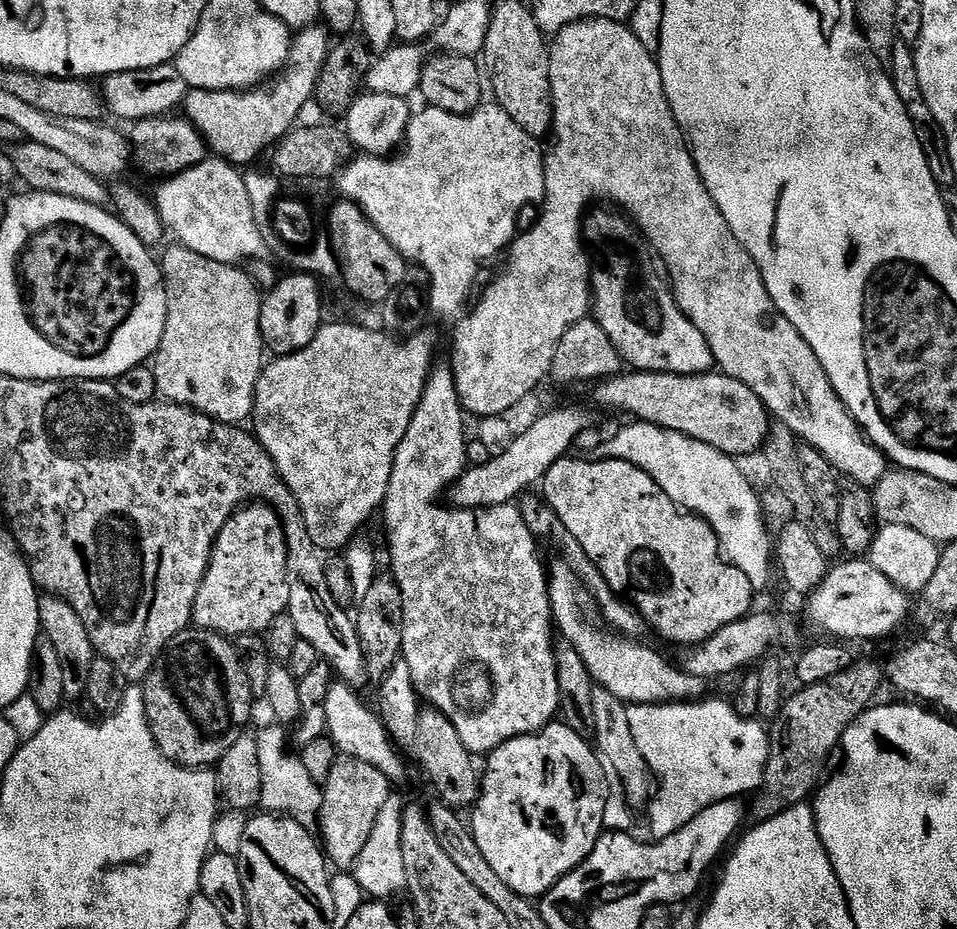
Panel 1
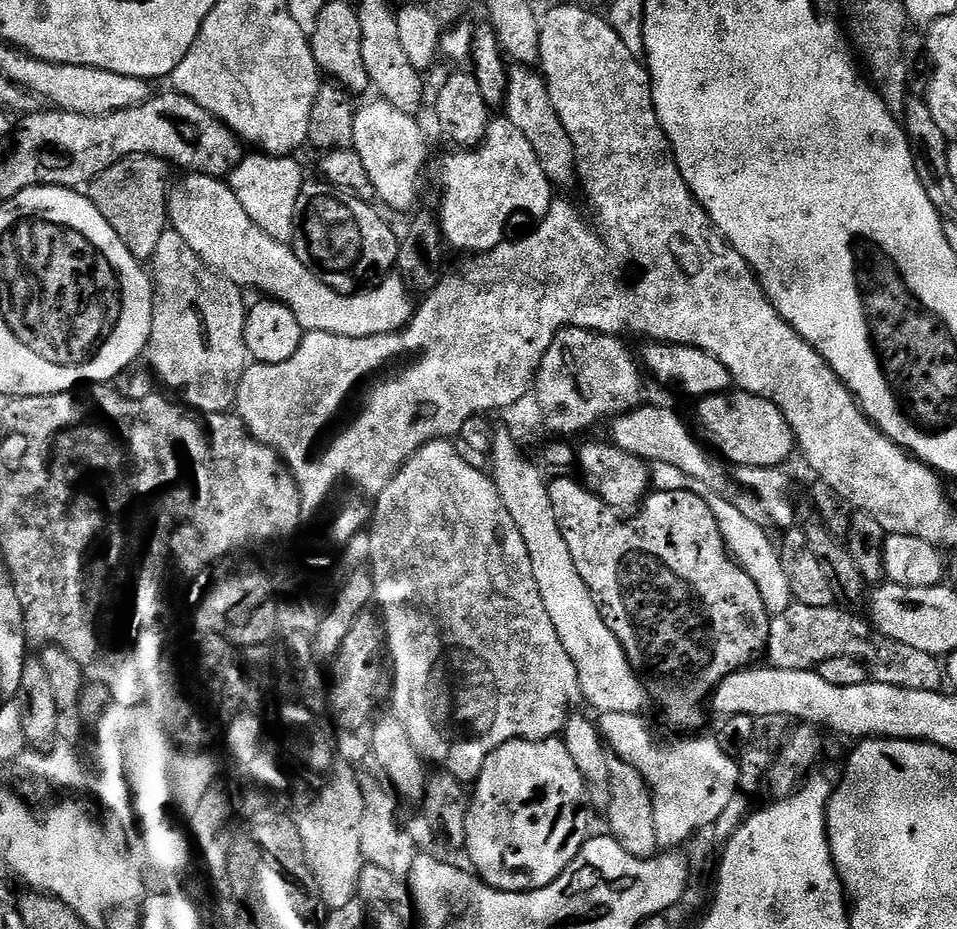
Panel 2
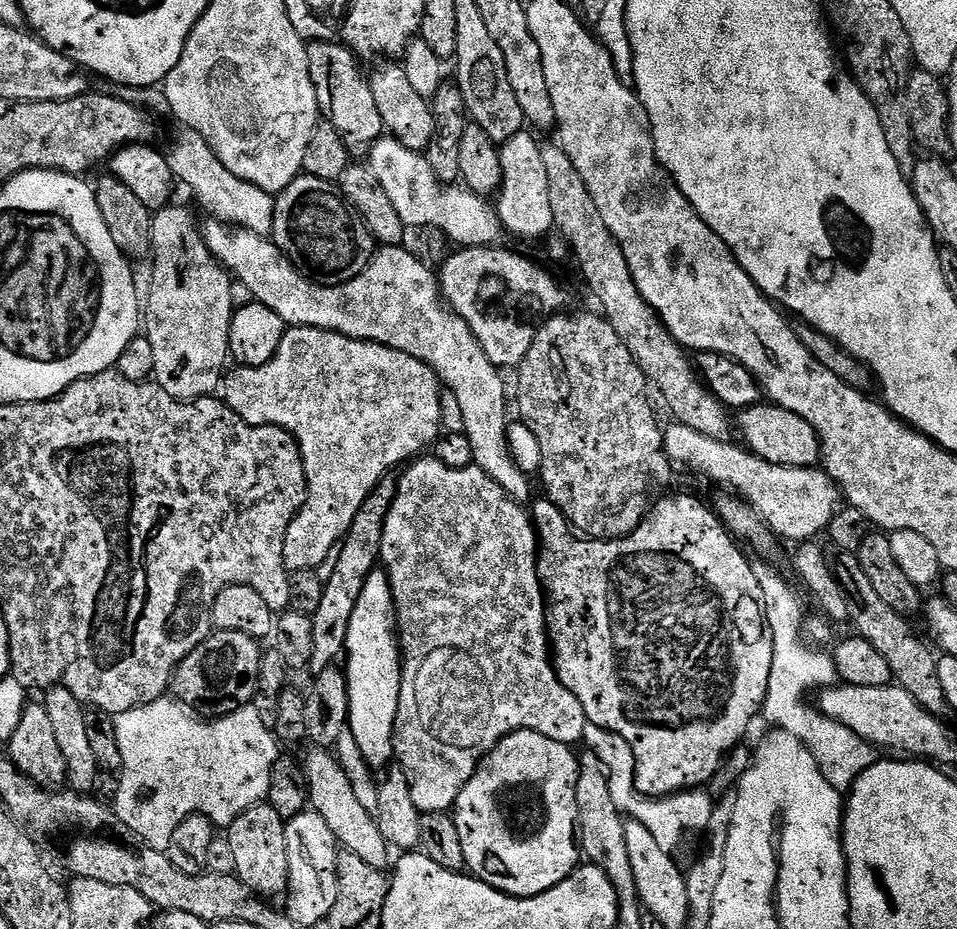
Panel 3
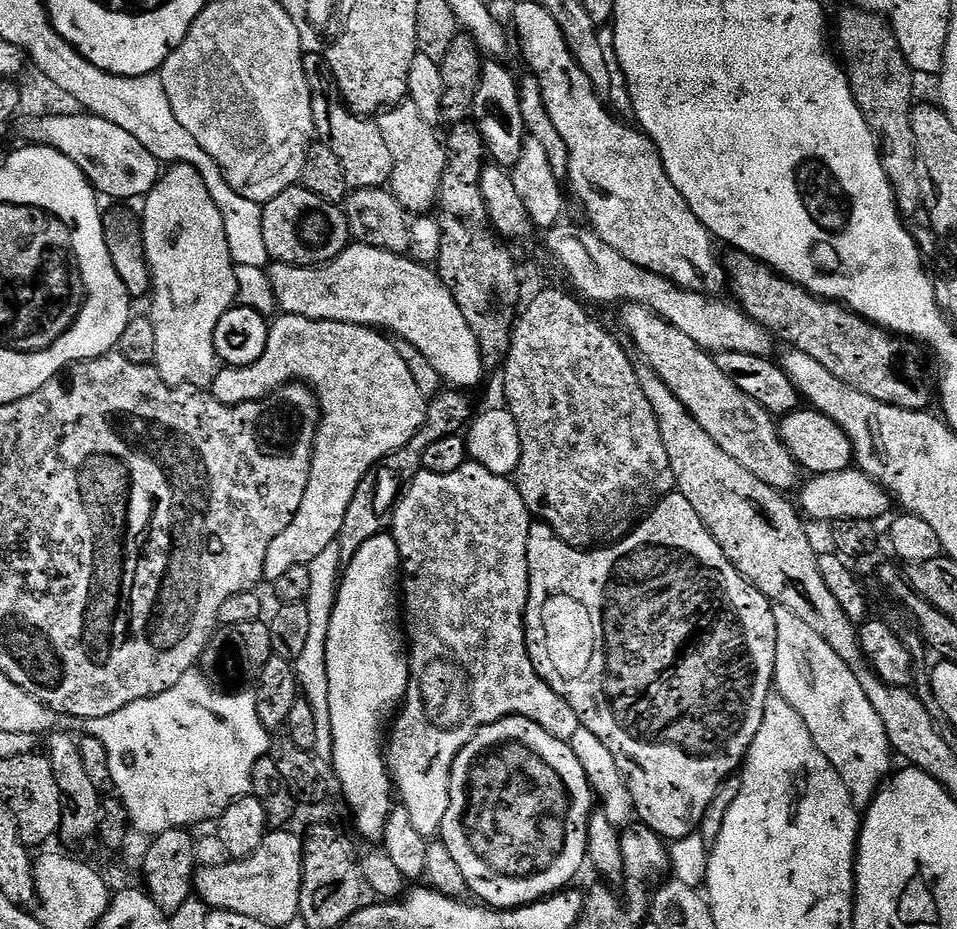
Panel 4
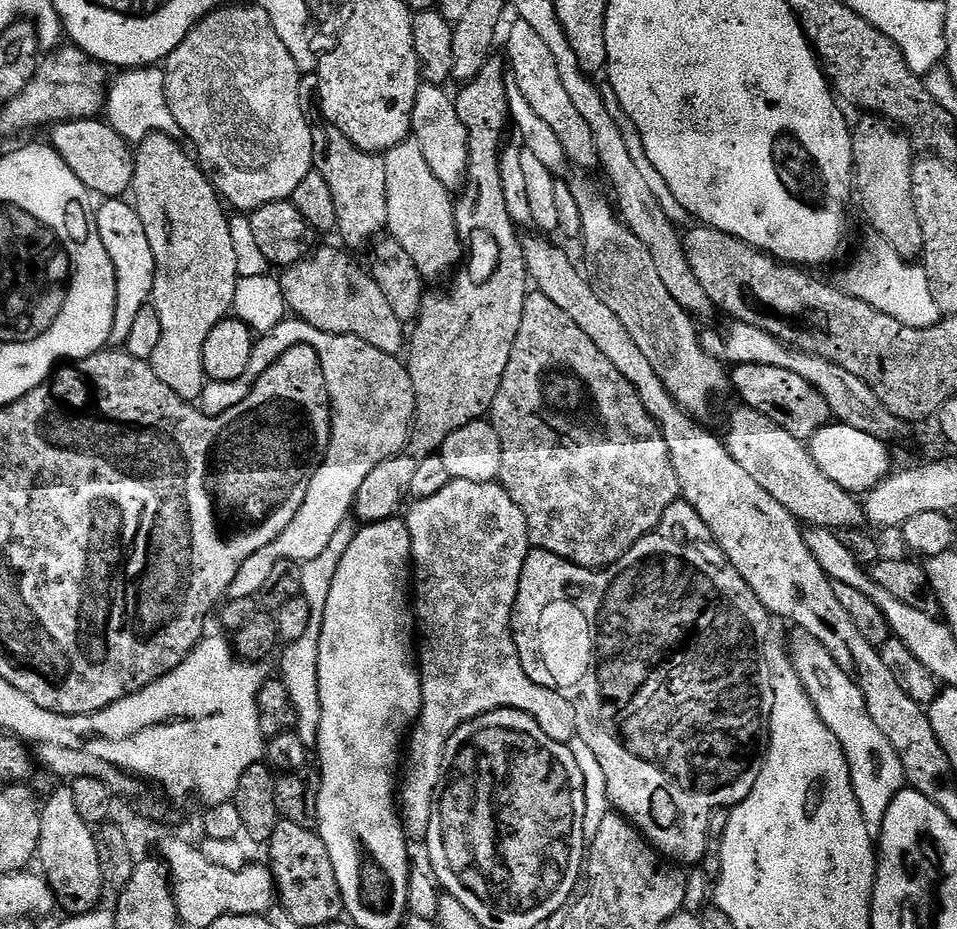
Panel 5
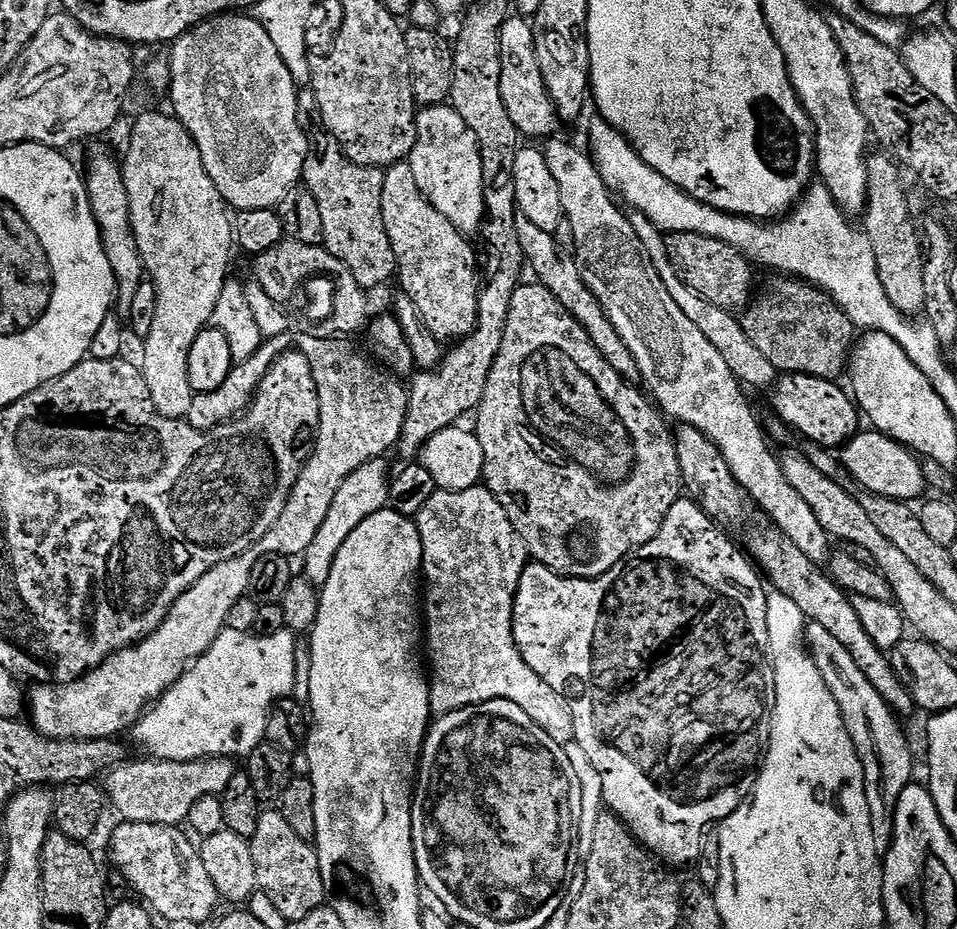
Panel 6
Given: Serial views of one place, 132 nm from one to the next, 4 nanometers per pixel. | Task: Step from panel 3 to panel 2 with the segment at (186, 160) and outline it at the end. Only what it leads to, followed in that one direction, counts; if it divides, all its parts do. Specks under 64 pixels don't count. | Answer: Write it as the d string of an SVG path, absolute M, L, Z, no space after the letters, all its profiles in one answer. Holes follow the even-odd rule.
M248 154L226 180L234 190L234 194L238 194L238 202L242 202L246 214L250 214L252 221L262 230L266 230L270 238L283 244L291 241L298 194L306 183L306 177L304 177L303 170L300 169L299 162L292 159L296 158L291 155Z

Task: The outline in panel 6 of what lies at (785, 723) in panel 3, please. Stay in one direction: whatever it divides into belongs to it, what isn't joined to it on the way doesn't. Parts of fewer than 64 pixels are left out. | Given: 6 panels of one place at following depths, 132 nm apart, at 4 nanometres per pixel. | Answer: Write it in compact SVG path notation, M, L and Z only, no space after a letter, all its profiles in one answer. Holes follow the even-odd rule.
M809 623L806 628L806 647L811 652L822 678L826 678L826 686L830 686L830 694L834 694L834 702L838 702L838 710L842 710L843 724L850 734L851 741L854 742L855 749L858 750L859 760L862 762L864 785L866 786L866 804L870 807L871 830L873 831L874 850L883 858L888 855L889 848L893 842L893 830L896 825L896 808L898 798L901 797L902 790L908 788L913 781L914 760L910 744L898 724L892 707L870 686L870 678L858 670L858 662L850 658L850 650L830 634L830 630L818 624Z

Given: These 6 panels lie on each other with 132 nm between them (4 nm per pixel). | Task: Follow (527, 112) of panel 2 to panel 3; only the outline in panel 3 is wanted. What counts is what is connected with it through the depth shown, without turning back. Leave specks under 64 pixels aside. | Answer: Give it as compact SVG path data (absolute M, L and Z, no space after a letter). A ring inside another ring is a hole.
M545 143L540 149L542 163L546 165L546 179L550 189L550 207L554 209L555 231L567 241L571 255L580 263L580 272L588 283L588 288L600 299L602 315L608 320L622 338L626 350L638 362L653 389L660 391L666 407L672 411L671 419L677 424L690 426L690 430L698 430L698 434L706 434L706 438L715 440L729 439L734 432L734 424L730 419L729 409L715 394L708 391L704 381L700 379L689 353L666 330L660 321L660 315L642 298L634 278L630 274L630 266L626 255L622 252L618 238L606 226L602 218L602 210L590 196L586 182L582 182L582 174L566 158L559 143Z

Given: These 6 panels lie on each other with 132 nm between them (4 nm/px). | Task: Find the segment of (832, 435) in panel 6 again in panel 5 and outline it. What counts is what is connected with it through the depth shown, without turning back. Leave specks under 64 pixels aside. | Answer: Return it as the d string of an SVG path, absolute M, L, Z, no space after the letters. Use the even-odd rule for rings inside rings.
M737 364L730 372L730 388L740 395L739 403L743 407L766 414L766 418L782 426L786 434L794 434L794 438L805 442L811 441L812 436L833 419L831 408L823 395L810 382L790 370L770 365Z

